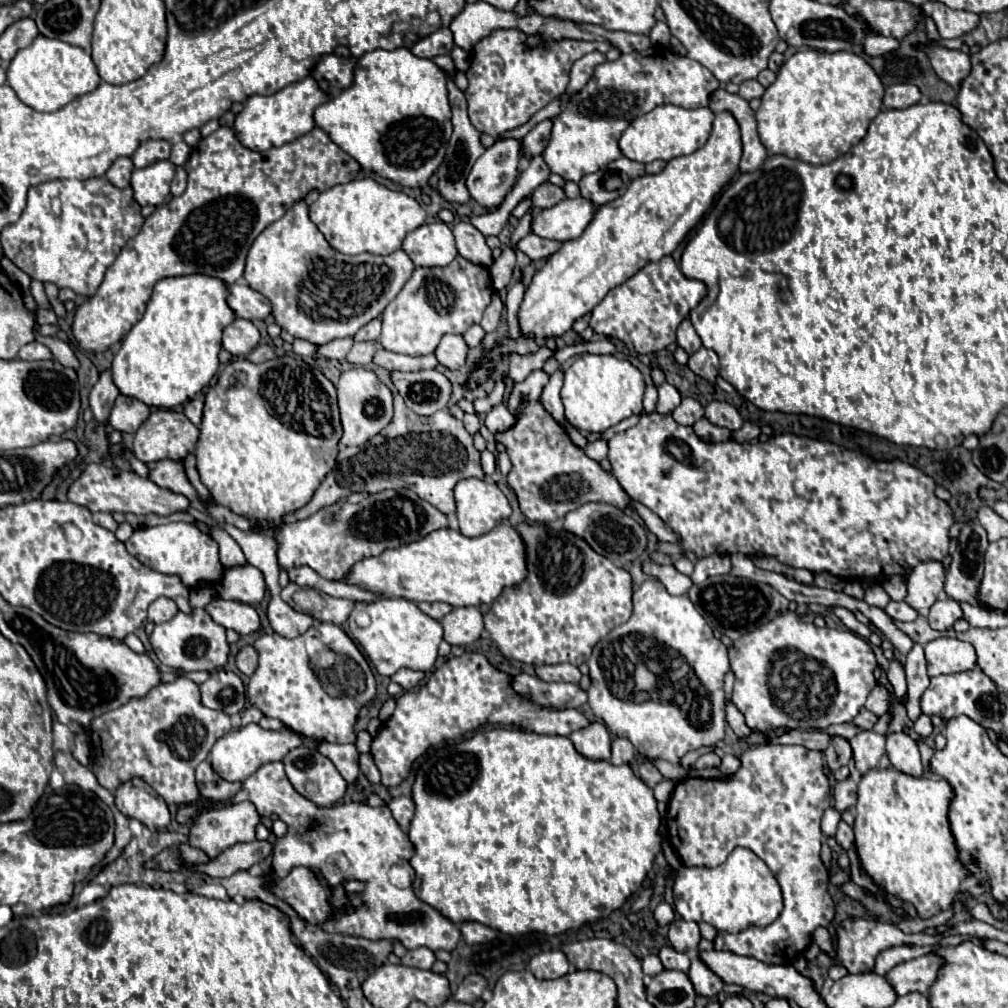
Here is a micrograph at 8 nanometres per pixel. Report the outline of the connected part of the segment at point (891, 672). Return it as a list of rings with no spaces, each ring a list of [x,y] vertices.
[[[892,661],[886,675],[888,675],[888,681],[890,681],[892,689],[894,689],[896,699],[902,703],[902,699],[904,699],[904,695],[906,695],[906,677],[904,677],[903,666],[900,665],[898,661]]]

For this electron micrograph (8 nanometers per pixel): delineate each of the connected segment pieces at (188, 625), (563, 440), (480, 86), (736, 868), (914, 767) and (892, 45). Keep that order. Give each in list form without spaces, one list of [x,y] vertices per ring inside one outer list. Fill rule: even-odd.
[[[194,609],[192,615],[176,613],[174,619],[160,623],[154,627],[150,637],[152,649],[162,665],[182,669],[182,671],[212,671],[220,669],[228,661],[228,641],[226,641],[226,629],[218,625],[206,609]]]
[[[534,371],[524,383],[514,385],[508,399],[508,409],[516,413],[522,395],[526,395],[530,403],[522,415],[516,417],[512,429],[496,433],[496,441],[506,445],[512,461],[508,485],[514,489],[522,513],[534,523],[550,523],[590,501],[612,503],[620,509],[628,507],[628,495],[622,491],[614,475],[604,471],[598,461],[586,457],[584,451],[570,441],[566,431],[540,405],[540,391],[546,383],[548,375],[544,371]]]
[[[500,29],[472,49],[472,63],[466,73],[468,89],[464,95],[468,101],[468,115],[472,117],[470,121],[480,133],[498,137],[504,131],[526,123],[536,111],[564,93],[574,61],[590,51],[600,51],[600,43],[596,41],[562,39],[560,43],[544,43],[538,49],[524,49],[522,41],[522,31]]]
[[[738,847],[714,869],[680,867],[674,877],[674,909],[686,921],[704,921],[718,931],[738,933],[748,925],[770,925],[782,911],[782,893],[766,863],[750,849]]]
[[[892,733],[886,737],[886,753],[890,757],[890,763],[894,769],[922,777],[924,765],[920,761],[920,751],[914,739],[910,739],[906,733]]]
[[[868,27],[864,49],[870,55],[886,55],[886,53],[898,49],[898,41],[894,37],[884,37],[878,31],[874,31],[872,27]]]

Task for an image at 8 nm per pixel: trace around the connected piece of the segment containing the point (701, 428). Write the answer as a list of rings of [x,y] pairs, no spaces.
[[[706,417],[698,419],[694,425],[694,431],[700,439],[704,441],[728,441],[732,437],[732,431],[726,429],[726,427],[718,427],[718,425],[712,425]]]

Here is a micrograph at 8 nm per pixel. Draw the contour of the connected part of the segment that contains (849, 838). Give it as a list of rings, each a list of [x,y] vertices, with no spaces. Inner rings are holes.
[[[840,821],[838,833],[836,833],[836,841],[838,841],[838,845],[844,847],[844,849],[850,849],[850,847],[854,845],[854,833],[852,833],[852,827],[850,827],[848,823]]]

